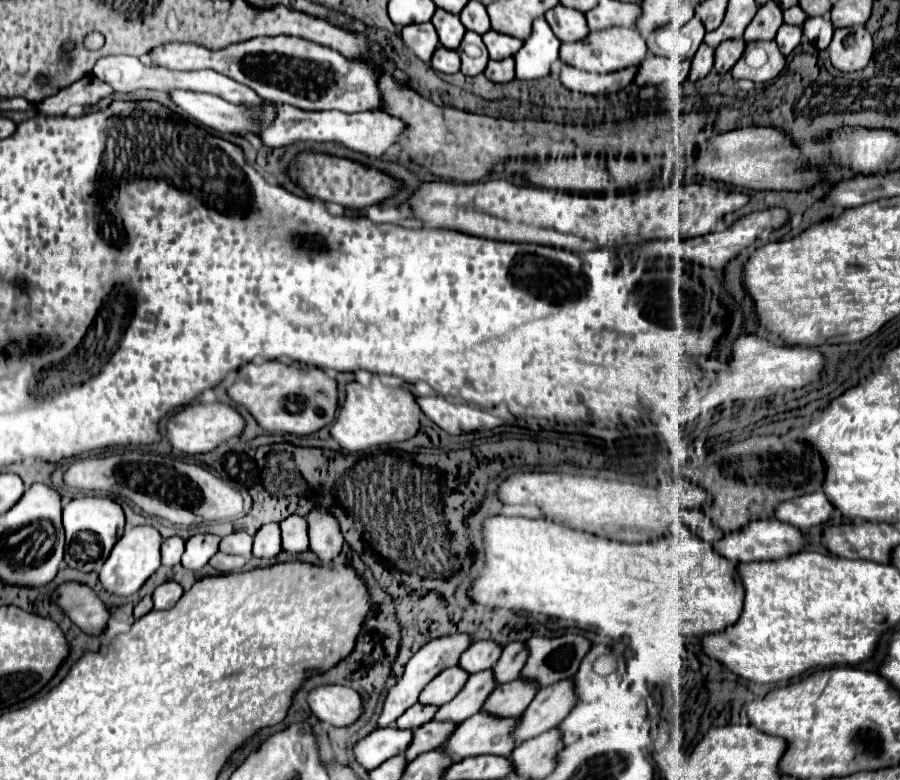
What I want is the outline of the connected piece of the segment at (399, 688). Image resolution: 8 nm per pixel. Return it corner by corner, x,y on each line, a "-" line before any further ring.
452,633
452,635
444,635
444,637
438,637
438,639
432,639
428,641
424,647
420,647
416,651
416,655
408,661
406,665
406,671
404,671
404,677
388,691
388,697
384,701
384,711
380,715
380,721
378,721
378,727
388,727
390,723
394,723
408,707
412,707
414,703
418,703
418,695
420,691
444,669
448,667
456,667
458,665
458,659
460,655
472,645
472,635
468,633

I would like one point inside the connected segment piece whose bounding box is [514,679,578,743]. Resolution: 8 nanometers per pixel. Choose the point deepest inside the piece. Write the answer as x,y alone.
552,704

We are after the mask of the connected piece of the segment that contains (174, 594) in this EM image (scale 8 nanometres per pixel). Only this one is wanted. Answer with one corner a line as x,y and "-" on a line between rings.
166,581
166,583
158,585
156,591
152,593
154,609
172,609
176,605
176,601
182,597
182,593
184,593
184,589
176,581

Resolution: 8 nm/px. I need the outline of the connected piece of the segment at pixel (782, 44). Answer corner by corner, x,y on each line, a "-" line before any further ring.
786,23
780,27
776,35
776,43
784,55
790,55
800,45
800,39
802,39
802,27
786,25

